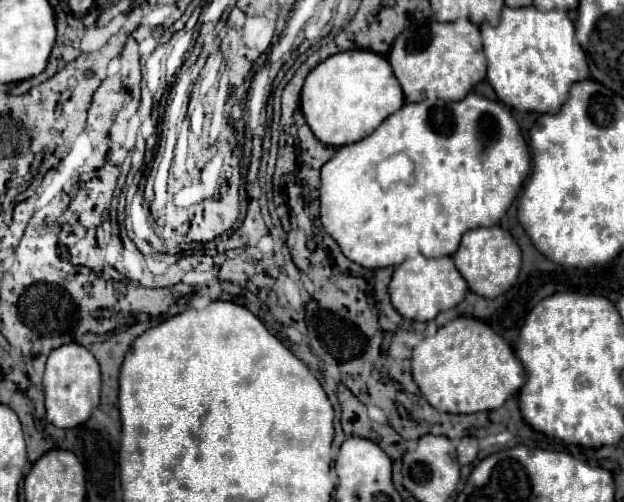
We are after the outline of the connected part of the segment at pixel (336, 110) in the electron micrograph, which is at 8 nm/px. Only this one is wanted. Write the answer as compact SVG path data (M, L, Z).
M347 50L317 64L301 90L301 112L317 136L327 146L341 148L369 136L389 114L405 104L389 60L371 50Z

